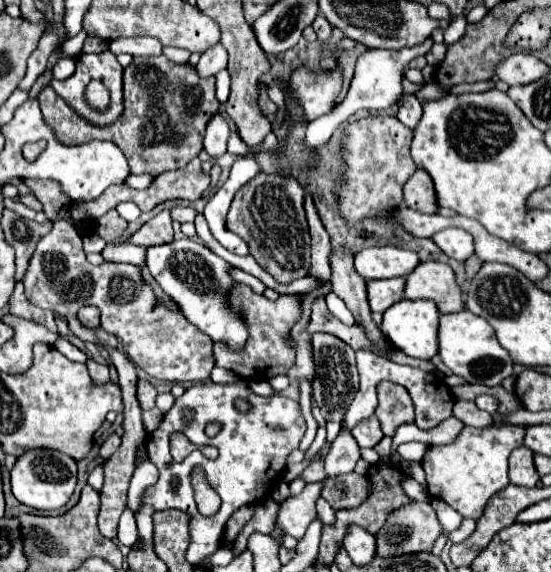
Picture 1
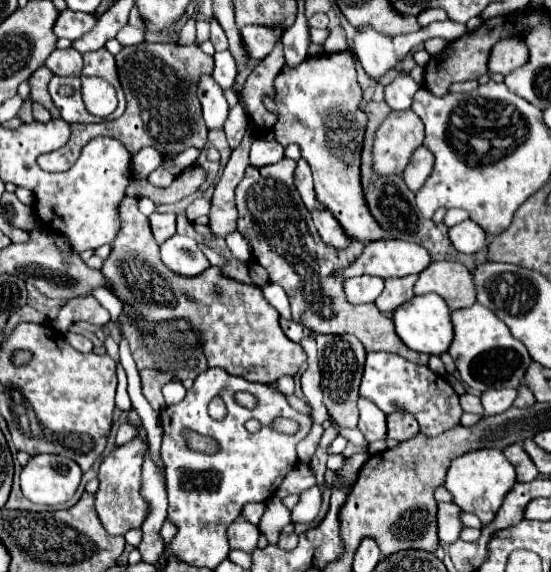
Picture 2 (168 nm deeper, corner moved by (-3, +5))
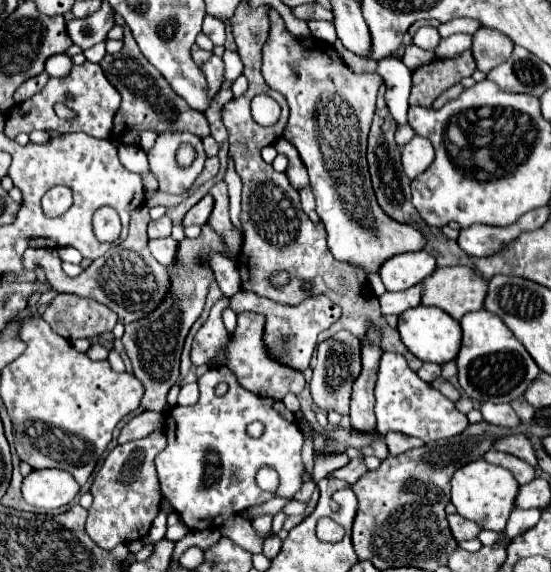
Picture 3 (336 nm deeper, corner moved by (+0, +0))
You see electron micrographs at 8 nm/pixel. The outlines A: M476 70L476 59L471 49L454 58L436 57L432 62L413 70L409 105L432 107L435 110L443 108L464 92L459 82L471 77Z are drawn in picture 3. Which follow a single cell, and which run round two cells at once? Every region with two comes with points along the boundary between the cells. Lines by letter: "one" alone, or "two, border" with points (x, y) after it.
A: two, border (458, 83), (446, 89), (431, 104), (432, 106)

